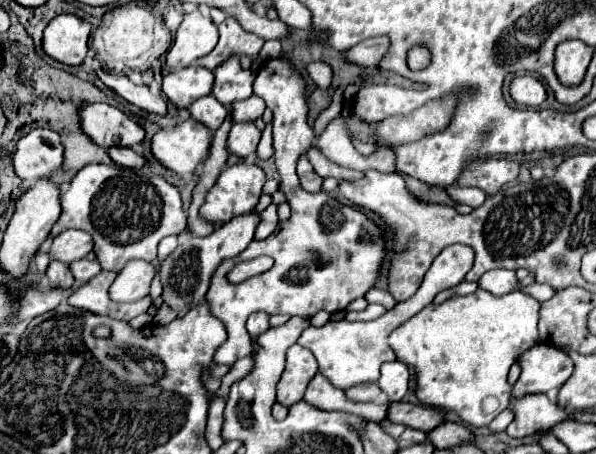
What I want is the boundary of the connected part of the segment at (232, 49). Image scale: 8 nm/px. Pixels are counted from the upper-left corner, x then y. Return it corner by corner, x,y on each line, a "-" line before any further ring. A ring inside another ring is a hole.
227,16
221,24
219,24
219,42
213,48
213,52
209,52
207,56
203,56
201,60
197,60
199,66
215,70
217,64
223,64
229,56
233,54
247,54
247,56
257,56
253,70
257,70
261,66
261,58
259,58
259,50
263,46
263,38
251,32
245,32
239,22
231,16

